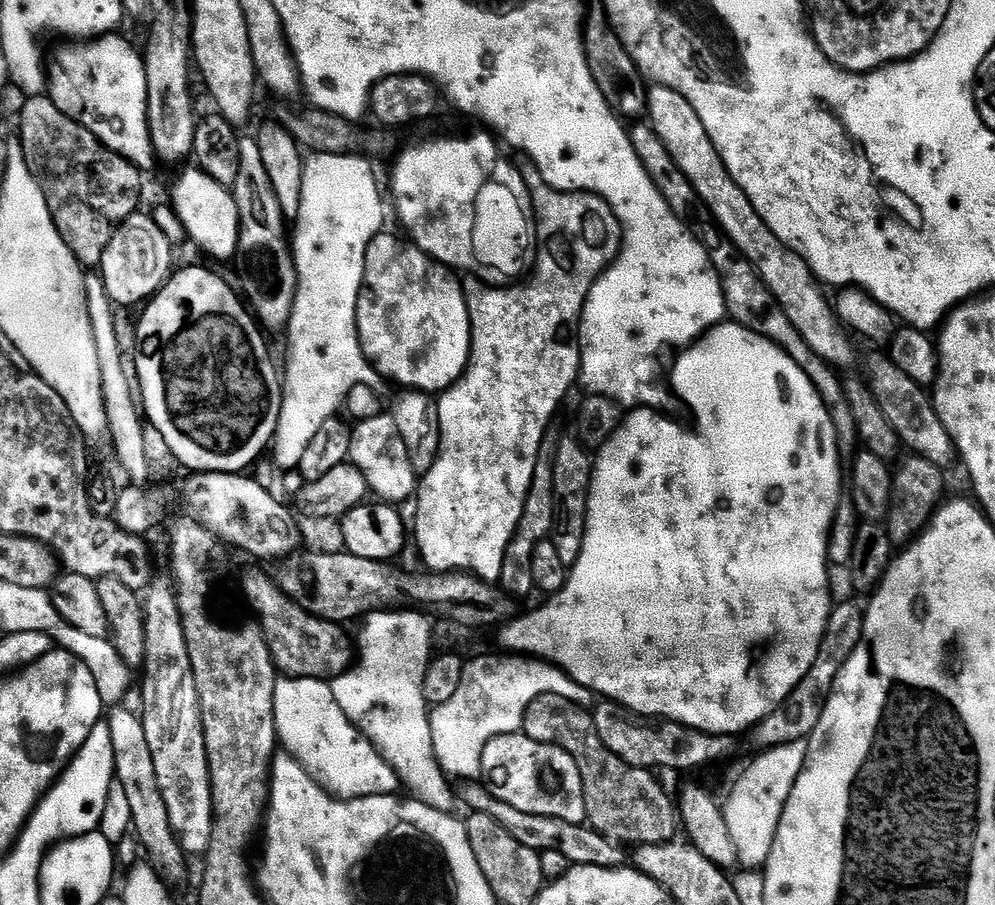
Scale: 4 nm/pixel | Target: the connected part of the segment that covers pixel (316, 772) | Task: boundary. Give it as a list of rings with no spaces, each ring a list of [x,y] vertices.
[[[314,676],[277,679],[272,691],[272,713],[276,719],[276,735],[279,743],[283,747],[285,744],[296,755],[297,762],[304,767],[303,771],[319,781],[333,797],[382,796],[391,793],[392,787],[397,787],[396,774],[389,765],[384,763],[380,753],[369,747],[367,743],[359,744],[356,741],[357,731],[350,725],[349,719],[344,716],[342,710],[332,700],[329,685],[323,679]]]

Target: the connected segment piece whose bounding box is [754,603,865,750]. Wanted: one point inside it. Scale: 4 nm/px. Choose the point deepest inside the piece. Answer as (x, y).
(795, 719)

